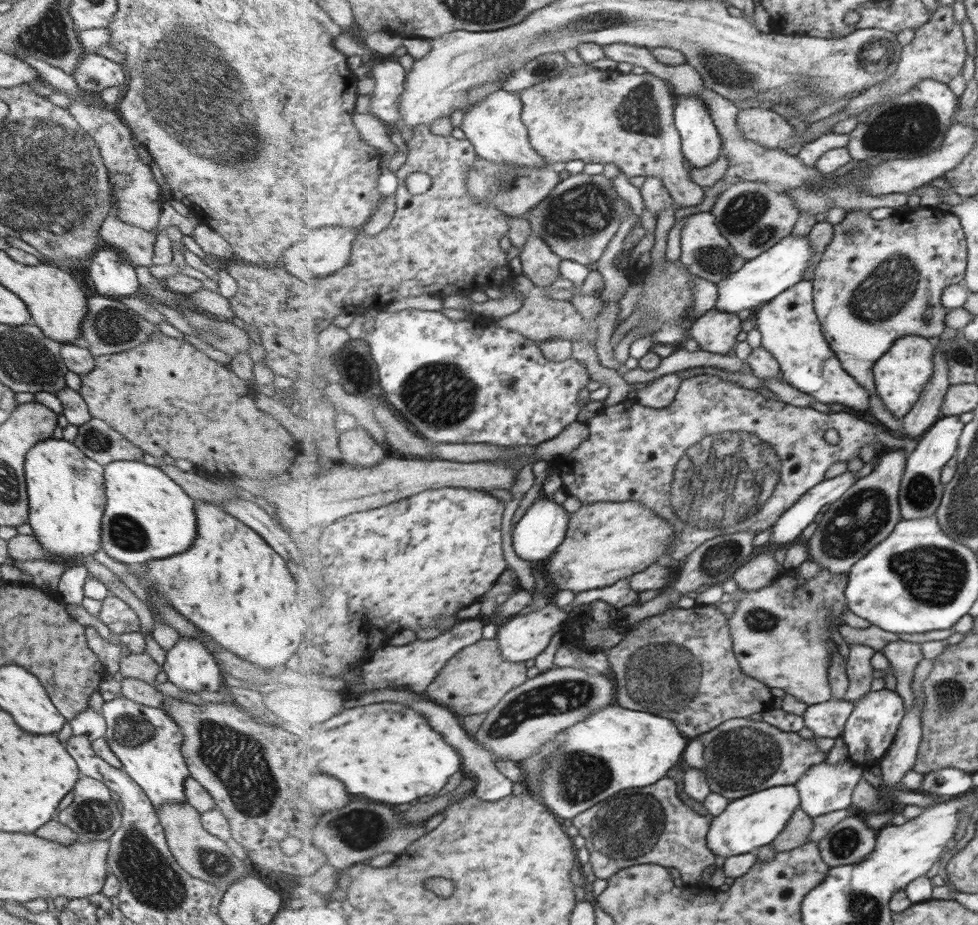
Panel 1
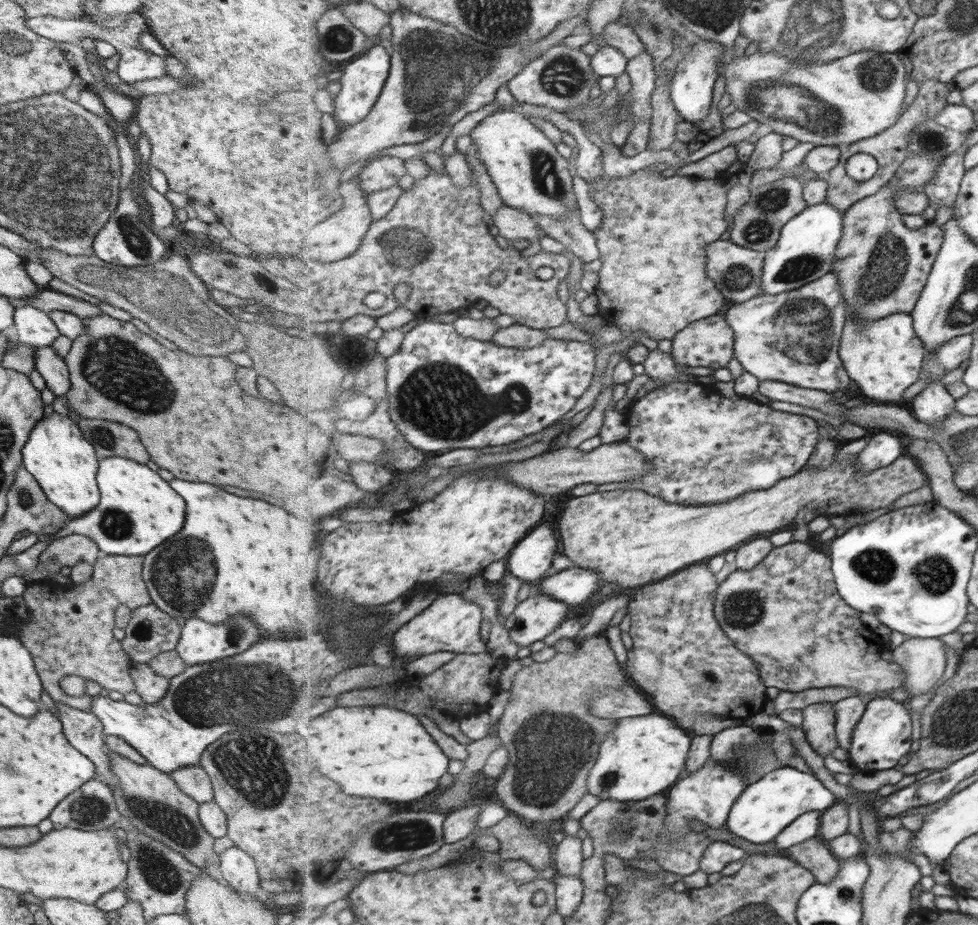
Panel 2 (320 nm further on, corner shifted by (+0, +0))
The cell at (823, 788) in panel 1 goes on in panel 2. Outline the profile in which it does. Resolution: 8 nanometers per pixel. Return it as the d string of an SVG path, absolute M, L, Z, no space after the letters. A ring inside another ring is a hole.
M815 810L797 818L793 825L787 826L787 829L783 830L783 833L779 834L779 837L776 838L776 846L785 851L810 838L819 836L823 814L823 811Z

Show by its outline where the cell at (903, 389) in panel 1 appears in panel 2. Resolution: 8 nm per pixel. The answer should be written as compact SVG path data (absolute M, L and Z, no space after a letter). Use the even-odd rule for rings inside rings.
M893 314L871 324L861 324L857 320L848 316L840 332L840 357L848 376L871 400L894 404L903 400L905 390L919 380L927 355L926 346L916 334L913 314Z

